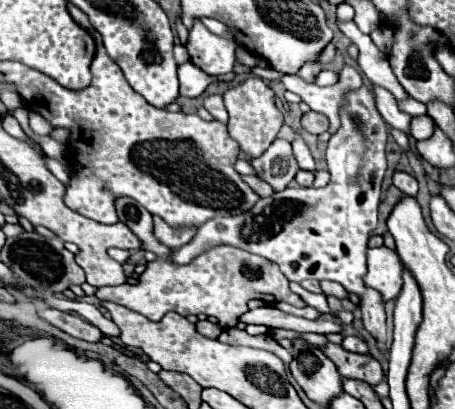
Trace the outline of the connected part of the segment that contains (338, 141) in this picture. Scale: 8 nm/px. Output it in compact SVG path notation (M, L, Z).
M366 85L346 95L346 103L338 115L340 129L330 137L326 149L326 161L332 165L332 179L324 189L286 187L272 197L260 199L254 209L242 215L210 219L188 245L172 249L168 261L186 265L210 247L234 245L274 261L288 281L336 281L360 299L364 327L378 341L380 351L386 353L386 315L382 293L366 287L364 277L370 231L374 231L378 223L378 205L382 195L380 185L386 171L388 125L378 115L374 89Z

